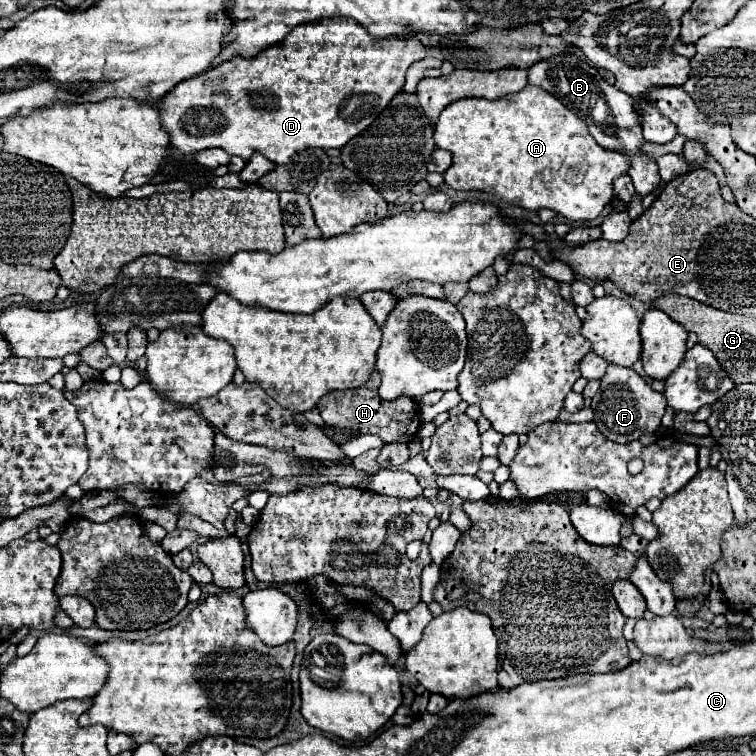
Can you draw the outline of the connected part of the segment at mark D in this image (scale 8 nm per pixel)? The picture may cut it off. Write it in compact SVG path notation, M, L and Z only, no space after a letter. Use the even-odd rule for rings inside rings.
M319 18L319 22L295 26L283 42L263 50L257 58L233 58L223 66L181 82L159 100L157 110L171 138L171 146L183 154L195 154L203 148L223 148L245 162L253 152L261 152L275 164L287 164L293 154L307 148L343 148L389 106L391 98L405 84L407 68L423 58L425 46L415 34L407 38L391 36L373 40L367 30L351 18Z

